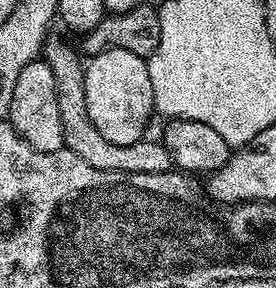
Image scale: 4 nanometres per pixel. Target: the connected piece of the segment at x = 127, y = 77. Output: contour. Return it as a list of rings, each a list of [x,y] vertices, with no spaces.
[[[122,49],[92,54],[85,65],[85,102],[91,123],[95,123],[103,139],[111,139],[116,145],[142,140],[146,136],[149,116],[155,113],[148,60]]]

